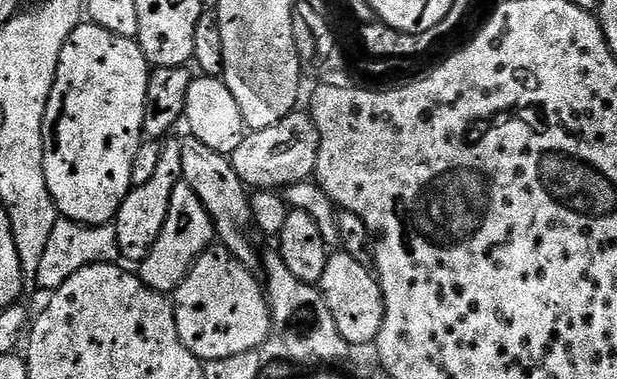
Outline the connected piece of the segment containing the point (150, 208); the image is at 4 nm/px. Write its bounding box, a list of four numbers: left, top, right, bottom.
[112,140,184,263]

